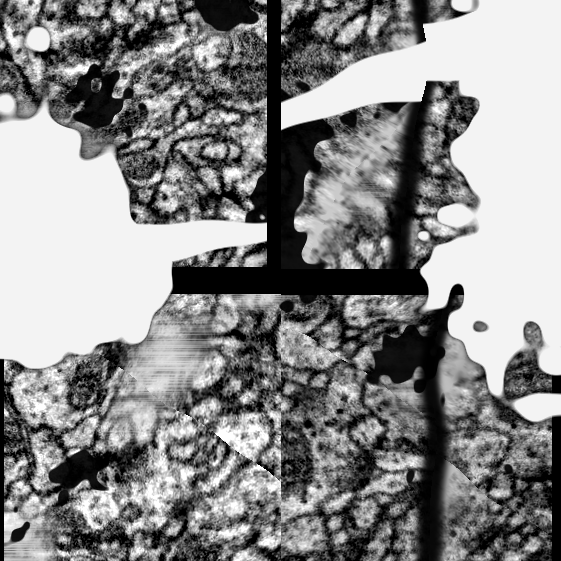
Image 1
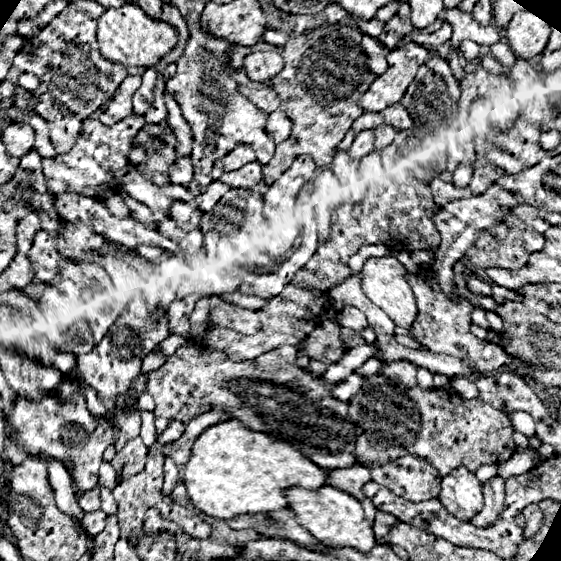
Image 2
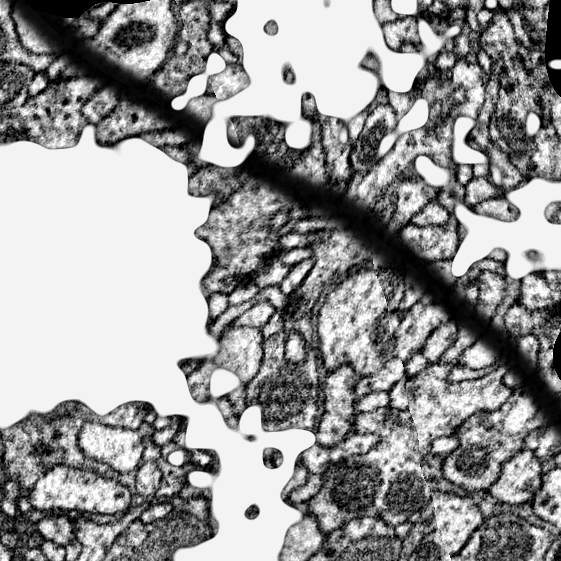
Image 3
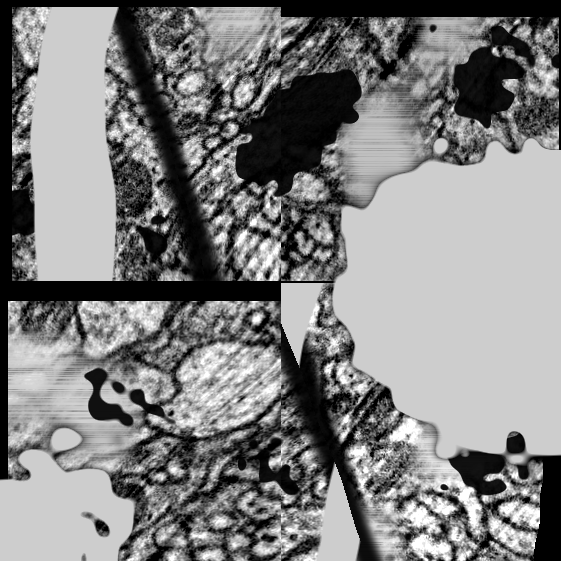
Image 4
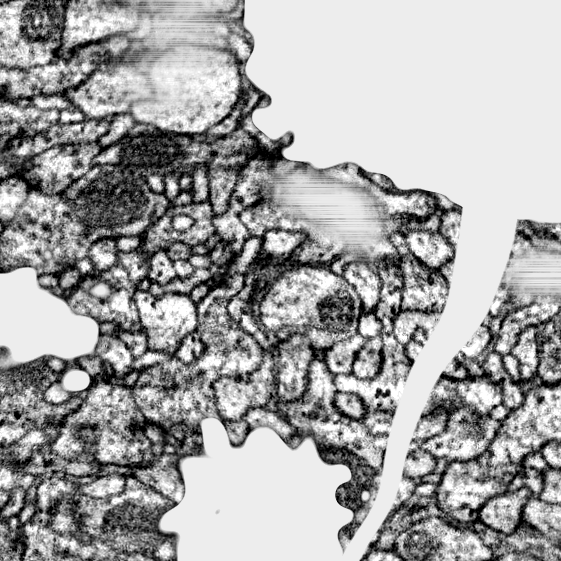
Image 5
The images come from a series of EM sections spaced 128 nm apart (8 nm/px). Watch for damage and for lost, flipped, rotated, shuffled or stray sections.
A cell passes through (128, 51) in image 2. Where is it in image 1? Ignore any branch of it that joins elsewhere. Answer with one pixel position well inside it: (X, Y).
(221, 526)

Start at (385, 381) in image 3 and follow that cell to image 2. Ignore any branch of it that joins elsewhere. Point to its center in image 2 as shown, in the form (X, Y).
(250, 175)

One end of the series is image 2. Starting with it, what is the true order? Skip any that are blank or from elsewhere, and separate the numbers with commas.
2, 5, 4, 3, 1

